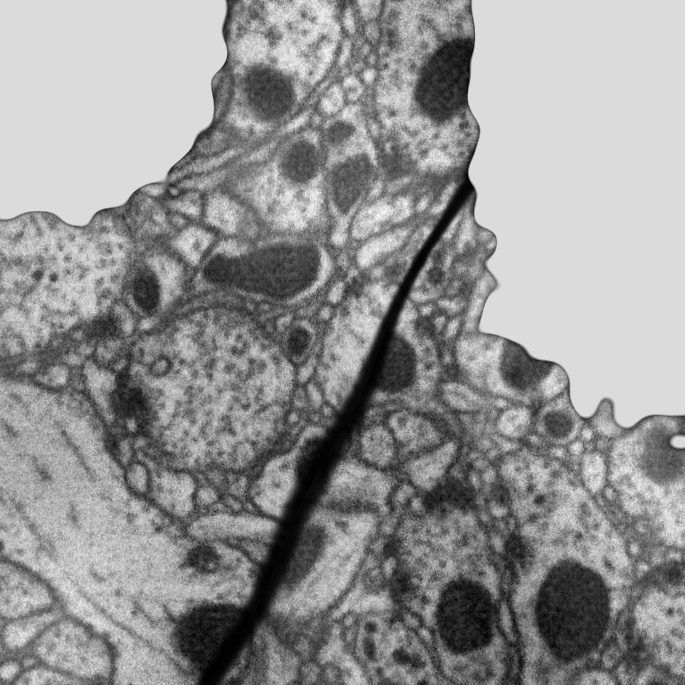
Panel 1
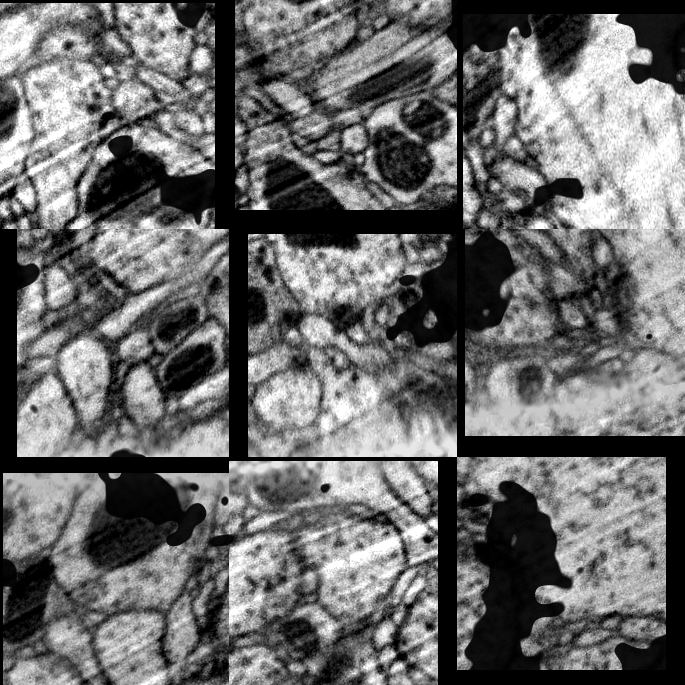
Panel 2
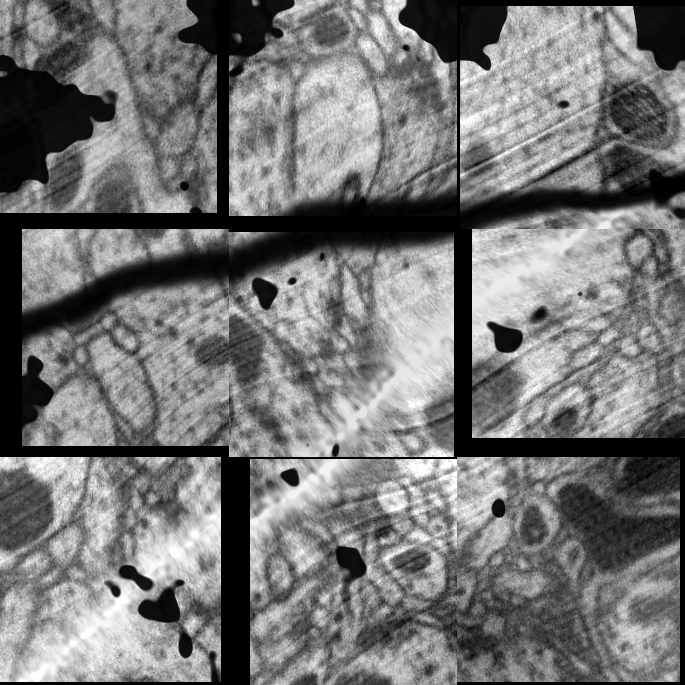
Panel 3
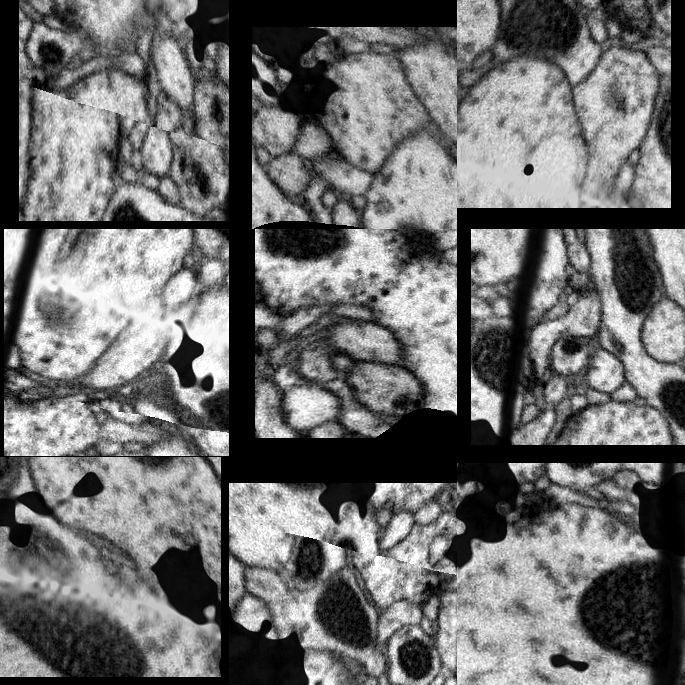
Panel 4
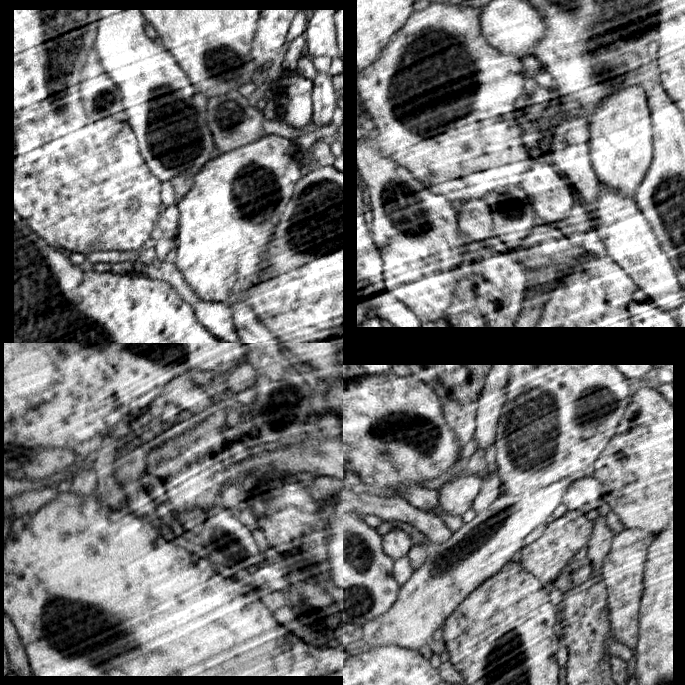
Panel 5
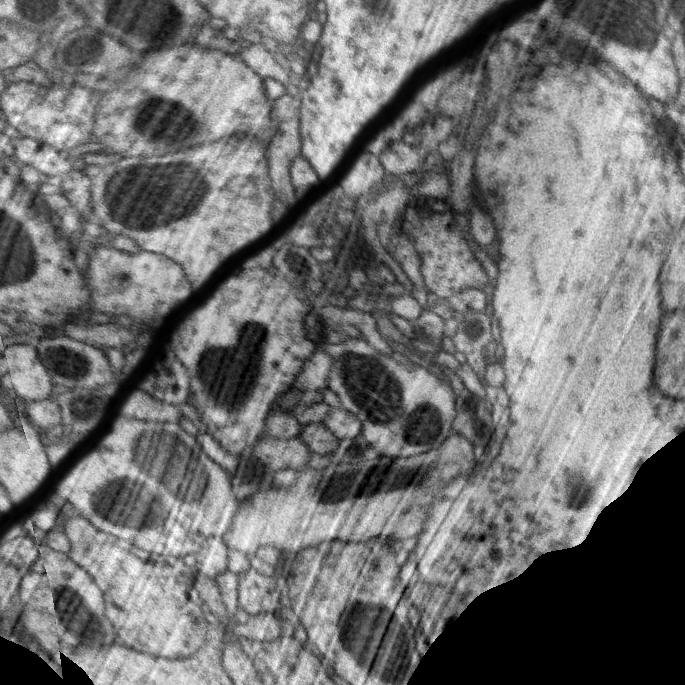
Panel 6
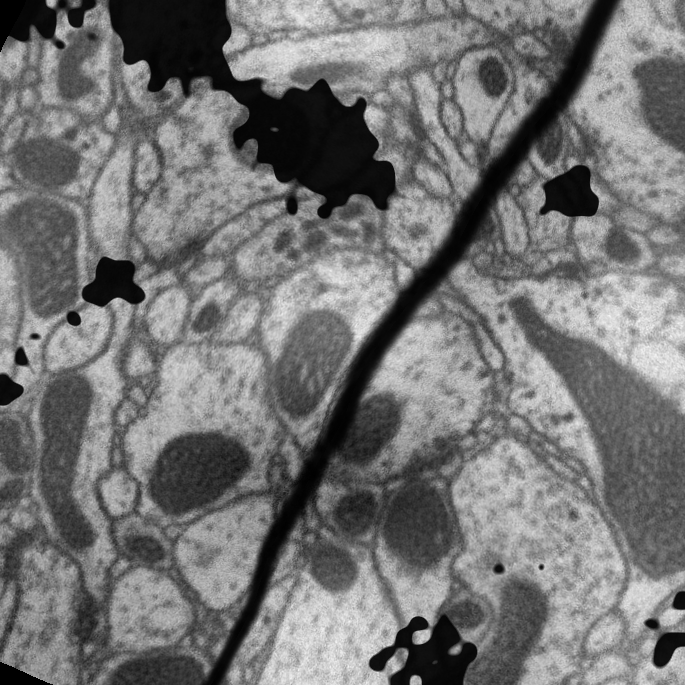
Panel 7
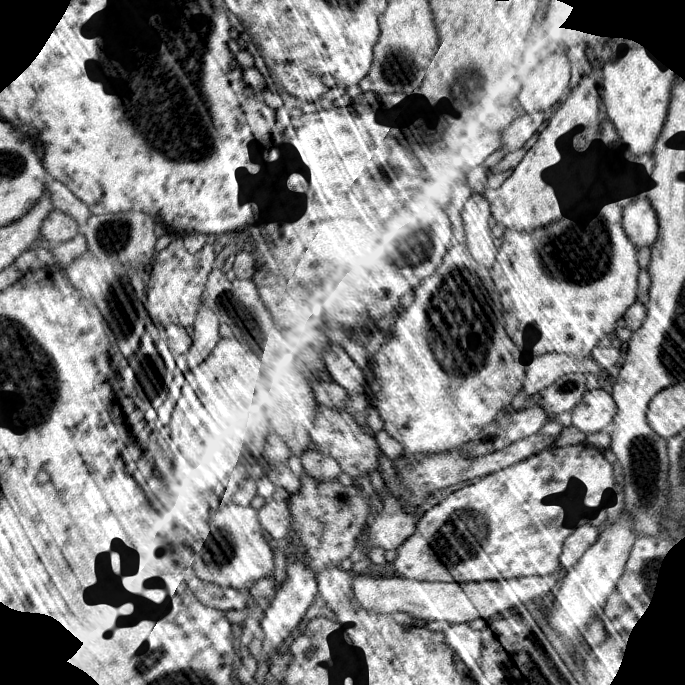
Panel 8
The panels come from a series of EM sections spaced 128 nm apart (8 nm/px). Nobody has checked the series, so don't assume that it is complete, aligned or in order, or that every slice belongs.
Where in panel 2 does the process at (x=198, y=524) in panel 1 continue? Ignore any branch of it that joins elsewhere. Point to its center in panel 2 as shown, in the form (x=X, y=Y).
(x=509, y=172)

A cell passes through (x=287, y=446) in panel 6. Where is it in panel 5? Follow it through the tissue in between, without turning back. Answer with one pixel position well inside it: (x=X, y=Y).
(x=457, y=495)

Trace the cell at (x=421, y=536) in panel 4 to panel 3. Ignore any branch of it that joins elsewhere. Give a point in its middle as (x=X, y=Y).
(x=626, y=401)

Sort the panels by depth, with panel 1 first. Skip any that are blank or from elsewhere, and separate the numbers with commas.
1, 2, 6, 5, 7, 8, 4, 3

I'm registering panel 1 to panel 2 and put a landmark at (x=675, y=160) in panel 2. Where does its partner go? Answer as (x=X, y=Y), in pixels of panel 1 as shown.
(x=86, y=585)

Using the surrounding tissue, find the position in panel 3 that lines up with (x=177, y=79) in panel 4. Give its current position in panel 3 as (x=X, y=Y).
(x=376, y=441)

